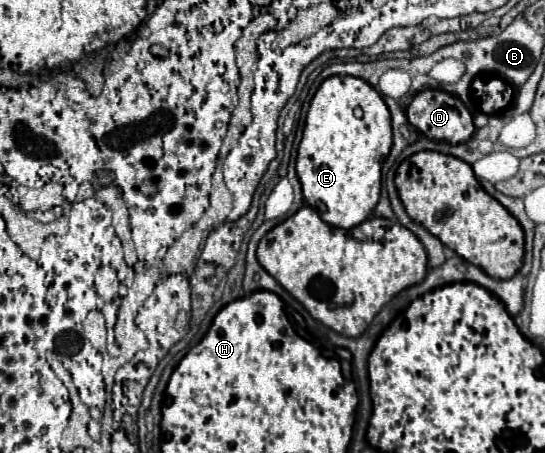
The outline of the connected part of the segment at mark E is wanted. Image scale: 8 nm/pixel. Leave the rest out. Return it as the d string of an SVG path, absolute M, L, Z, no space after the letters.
M331 76L315 92L305 128L303 140L297 150L297 176L303 188L305 202L321 216L323 222L335 228L353 228L367 220L379 202L381 192L381 162L391 148L391 116L379 96L379 92L355 76Z

